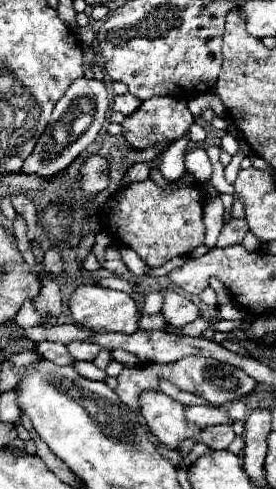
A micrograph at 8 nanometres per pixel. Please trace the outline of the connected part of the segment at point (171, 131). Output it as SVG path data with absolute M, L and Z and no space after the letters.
M155 96L137 108L137 112L125 116L121 122L123 126L123 138L133 146L135 150L147 150L161 144L173 144L181 136L185 136L193 124L193 116L187 108L187 102L183 98L171 98L171 96Z

